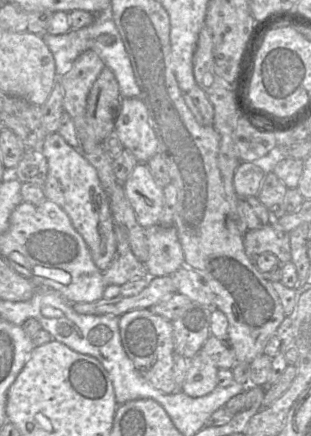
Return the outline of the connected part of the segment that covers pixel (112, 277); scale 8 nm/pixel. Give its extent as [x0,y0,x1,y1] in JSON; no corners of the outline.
[103,225,148,286]

